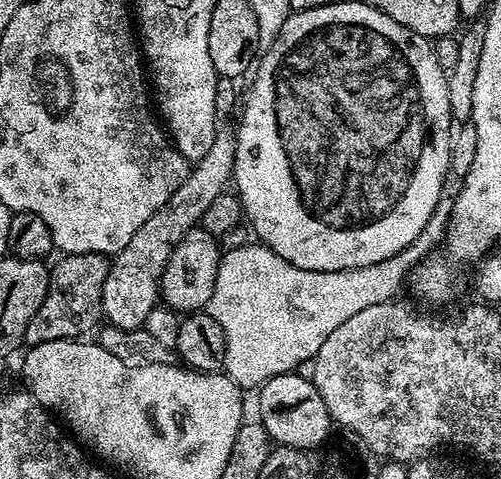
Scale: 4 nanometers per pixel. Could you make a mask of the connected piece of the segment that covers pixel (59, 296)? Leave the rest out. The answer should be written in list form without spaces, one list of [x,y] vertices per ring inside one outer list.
[[[68,253],[58,259],[56,265],[50,266],[49,291],[41,307],[37,307],[37,315],[25,327],[23,340],[28,346],[82,338],[103,317],[103,288],[111,261],[101,253]]]

